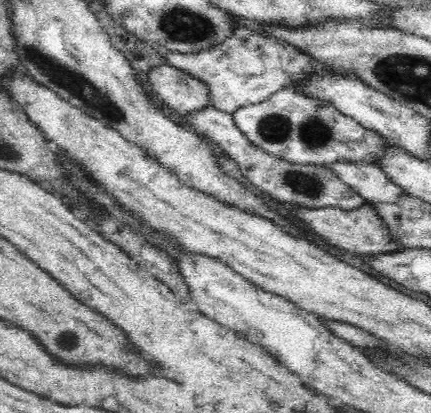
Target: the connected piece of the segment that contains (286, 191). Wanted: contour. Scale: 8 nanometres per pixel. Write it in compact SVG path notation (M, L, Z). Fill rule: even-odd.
M215 106L202 112L184 114L188 124L202 137L216 142L218 148L236 162L240 171L254 187L264 191L280 202L307 209L334 207L342 210L360 208L366 201L358 195L329 166L315 163L294 163L287 159L270 155L262 146L256 146L236 124L233 113L218 110Z

